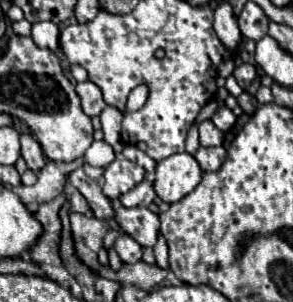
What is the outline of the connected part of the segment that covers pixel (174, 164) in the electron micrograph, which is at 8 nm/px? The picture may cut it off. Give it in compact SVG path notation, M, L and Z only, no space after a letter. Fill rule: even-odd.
M175 153L155 165L153 189L165 203L175 203L201 181L201 167L189 153Z

